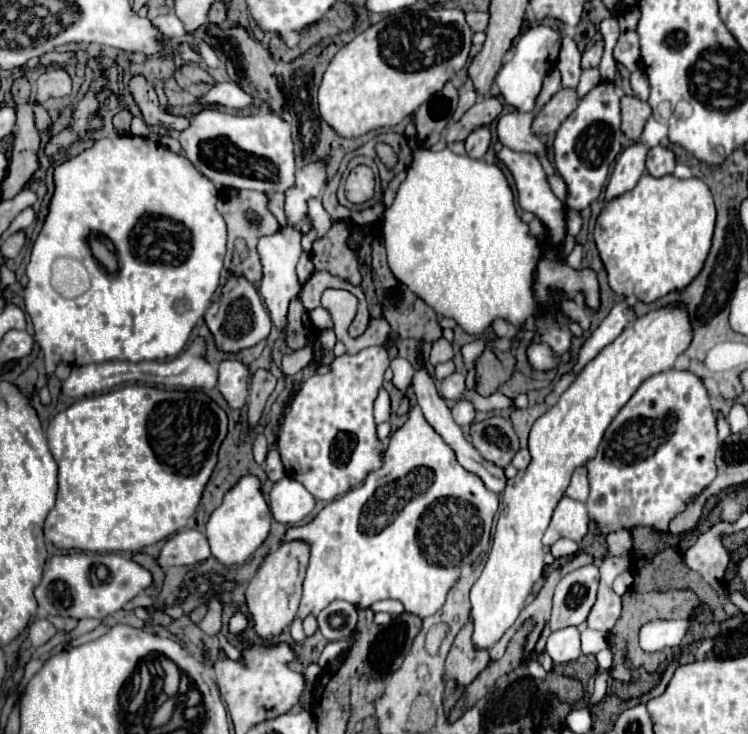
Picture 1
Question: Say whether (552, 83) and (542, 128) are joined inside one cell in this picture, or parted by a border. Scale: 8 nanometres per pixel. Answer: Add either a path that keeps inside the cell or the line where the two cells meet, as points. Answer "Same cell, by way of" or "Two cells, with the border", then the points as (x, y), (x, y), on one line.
Two cells, with the border (537, 110), (541, 109), (546, 102), (549, 102), (550, 98), (563, 87)

